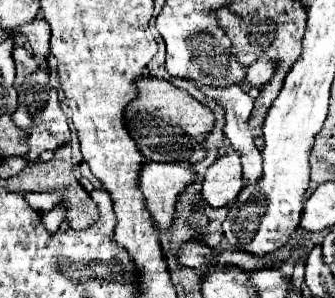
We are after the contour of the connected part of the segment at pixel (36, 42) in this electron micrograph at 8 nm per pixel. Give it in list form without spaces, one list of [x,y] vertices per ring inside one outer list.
[[[36,17],[34,21],[20,25],[18,31],[28,37],[32,53],[40,57],[40,67],[46,67],[46,57],[50,55],[50,25],[46,25],[44,17]]]

